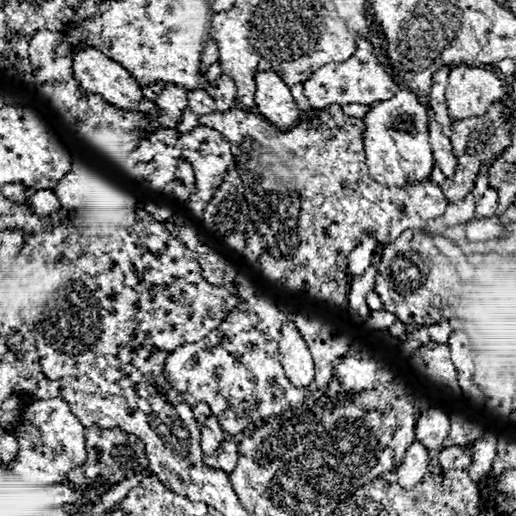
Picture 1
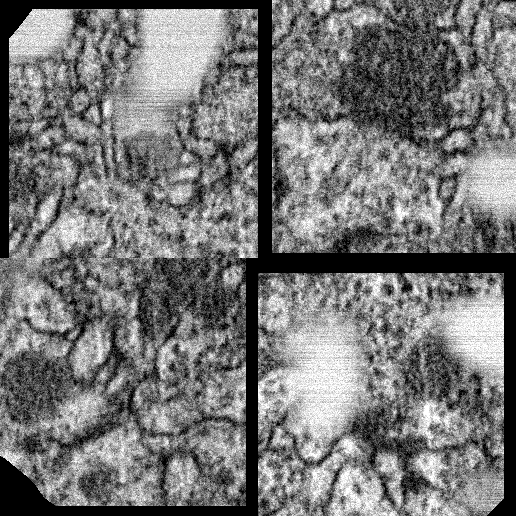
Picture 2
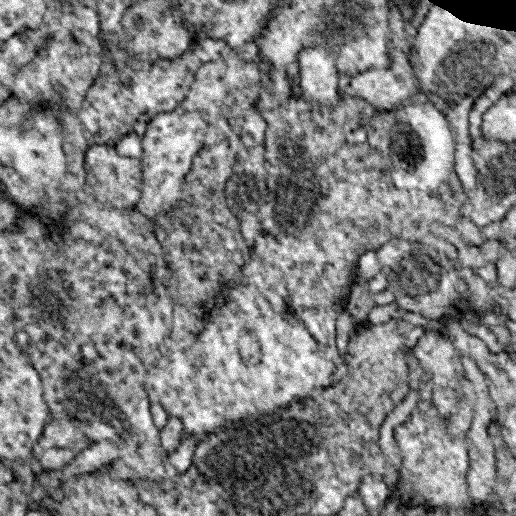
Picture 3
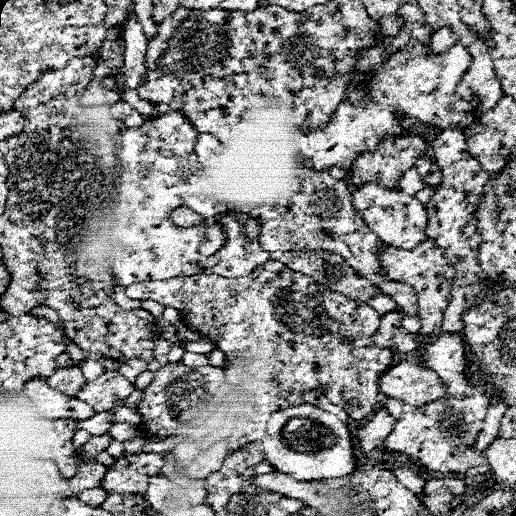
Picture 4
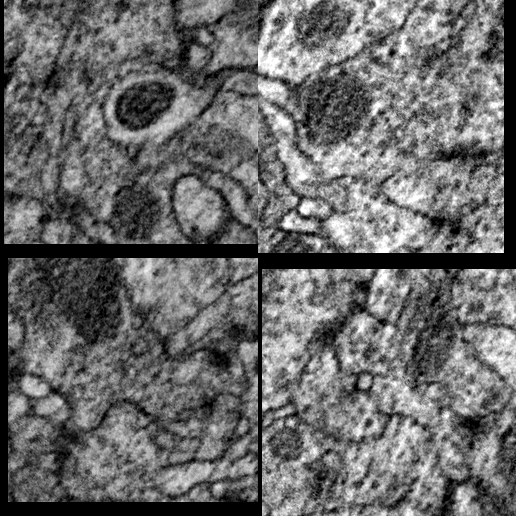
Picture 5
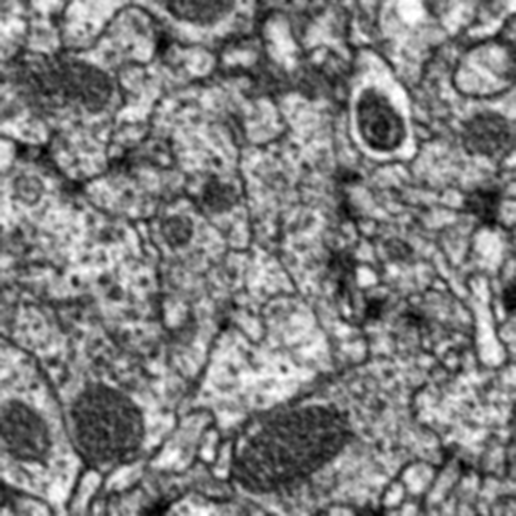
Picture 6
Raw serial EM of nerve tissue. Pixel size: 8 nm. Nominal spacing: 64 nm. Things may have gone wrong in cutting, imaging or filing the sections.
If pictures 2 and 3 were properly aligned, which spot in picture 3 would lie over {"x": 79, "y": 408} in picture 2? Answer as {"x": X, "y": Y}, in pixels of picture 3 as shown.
{"x": 292, "y": 29}

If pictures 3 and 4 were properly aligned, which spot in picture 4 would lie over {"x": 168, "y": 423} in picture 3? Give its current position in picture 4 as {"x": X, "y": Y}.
{"x": 137, "y": 114}

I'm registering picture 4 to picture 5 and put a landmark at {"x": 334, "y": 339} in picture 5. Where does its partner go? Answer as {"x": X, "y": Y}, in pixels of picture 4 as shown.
{"x": 423, "y": 142}

